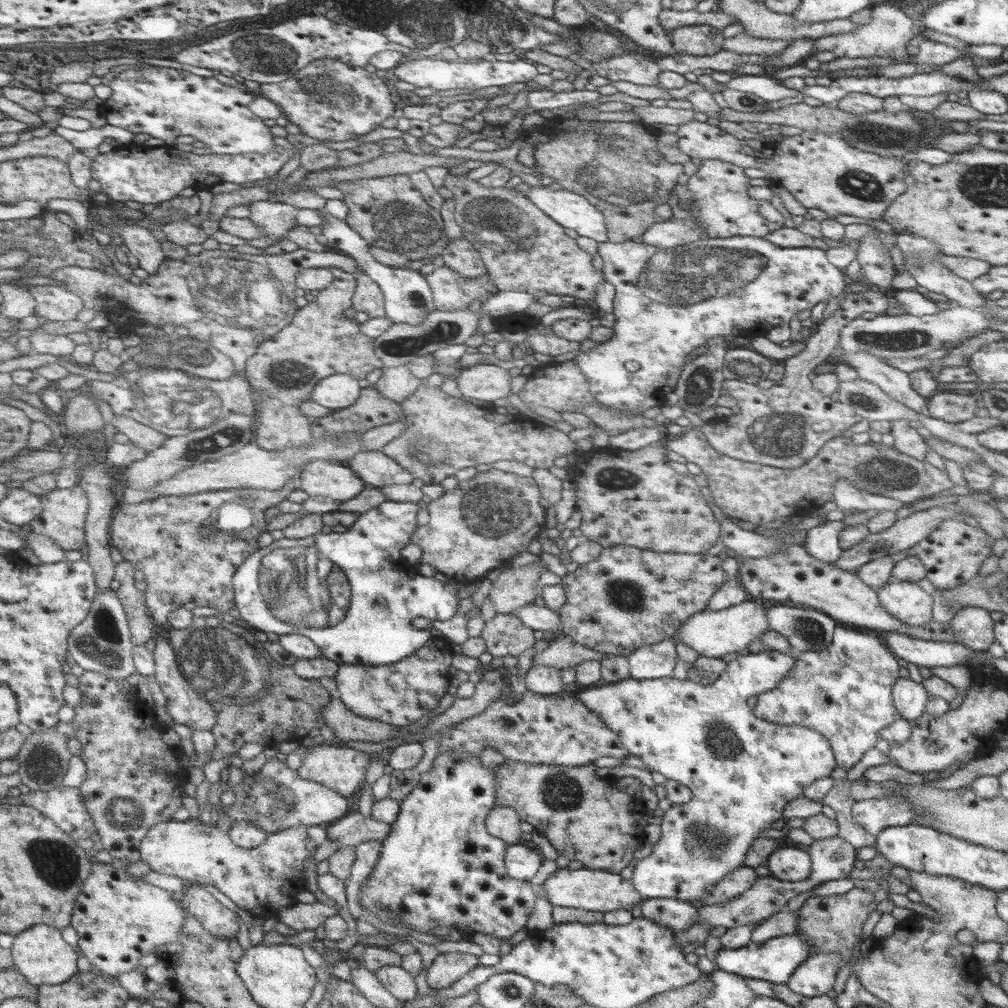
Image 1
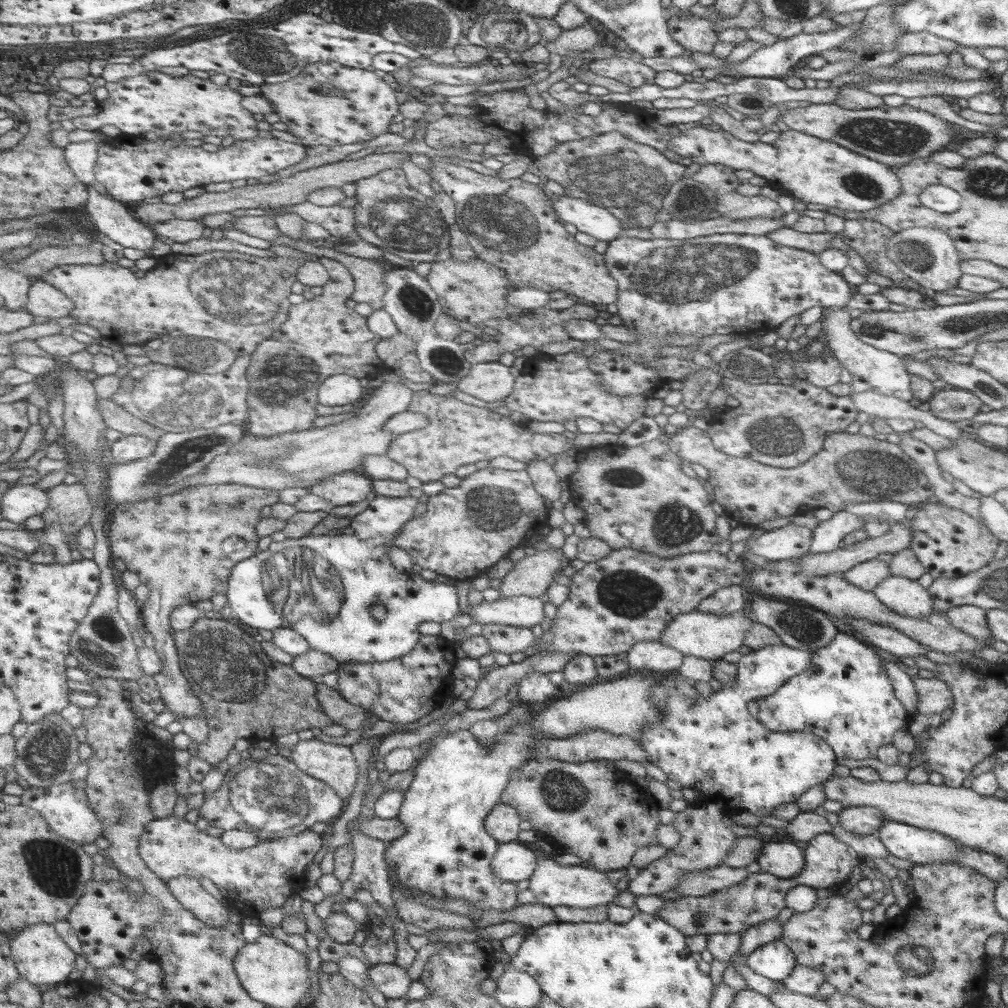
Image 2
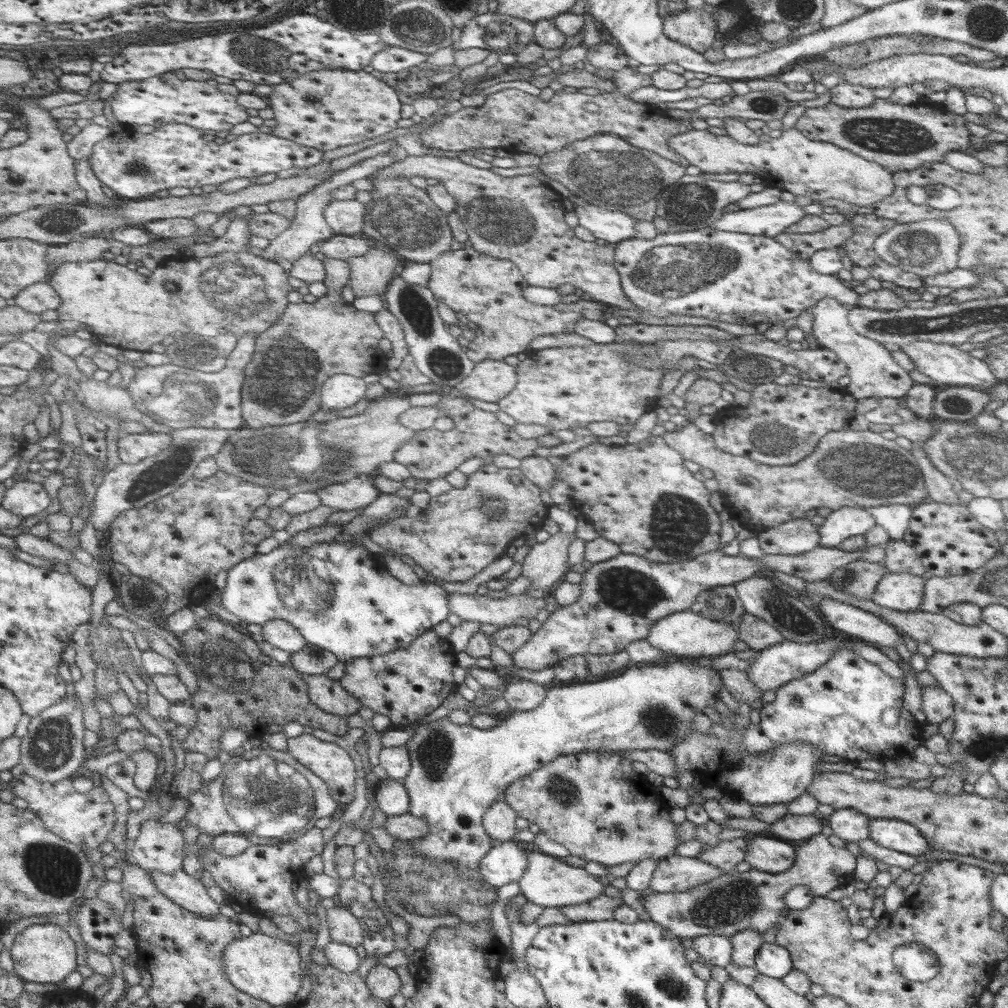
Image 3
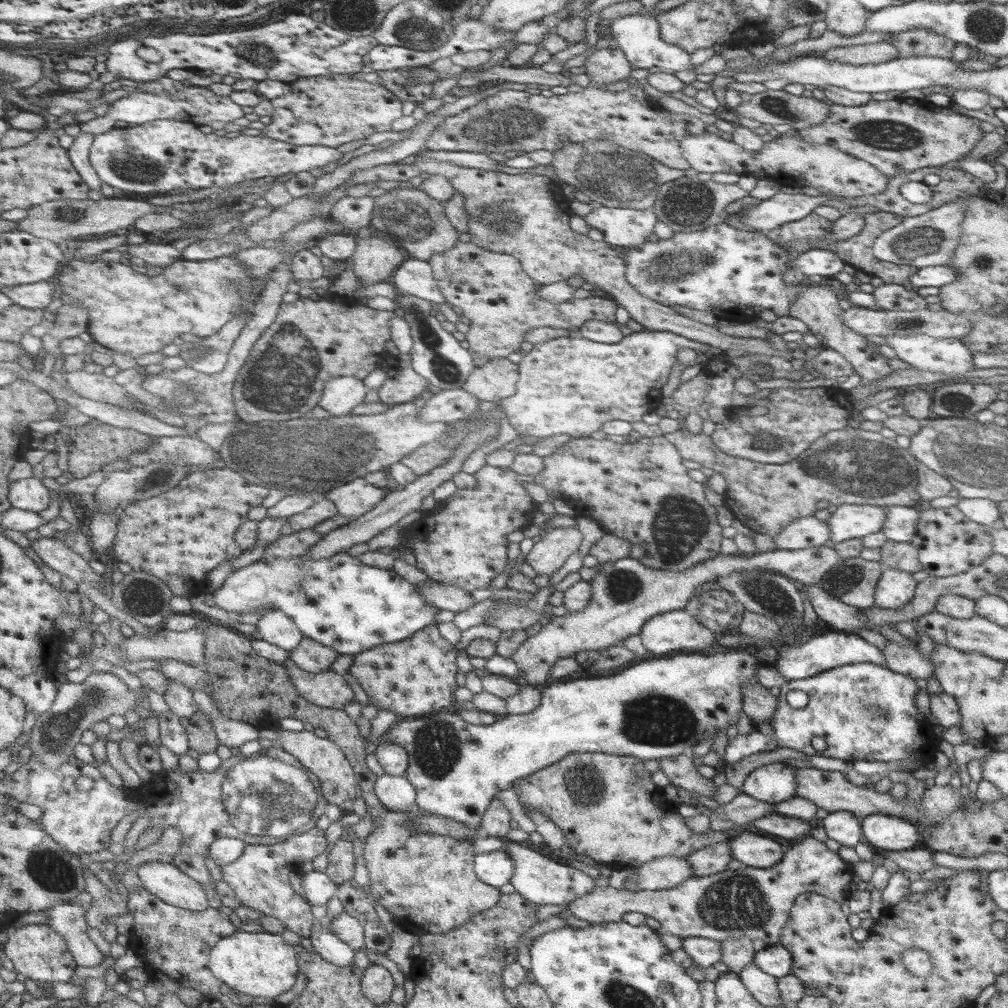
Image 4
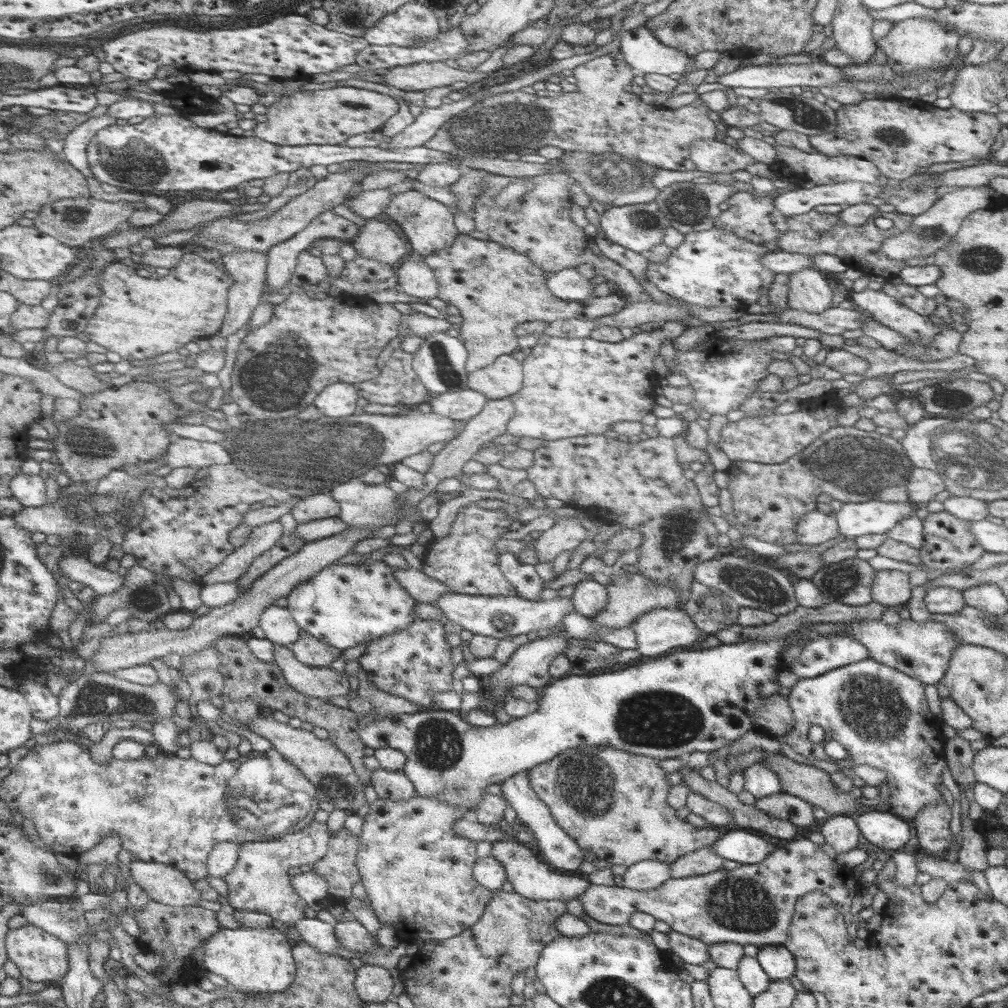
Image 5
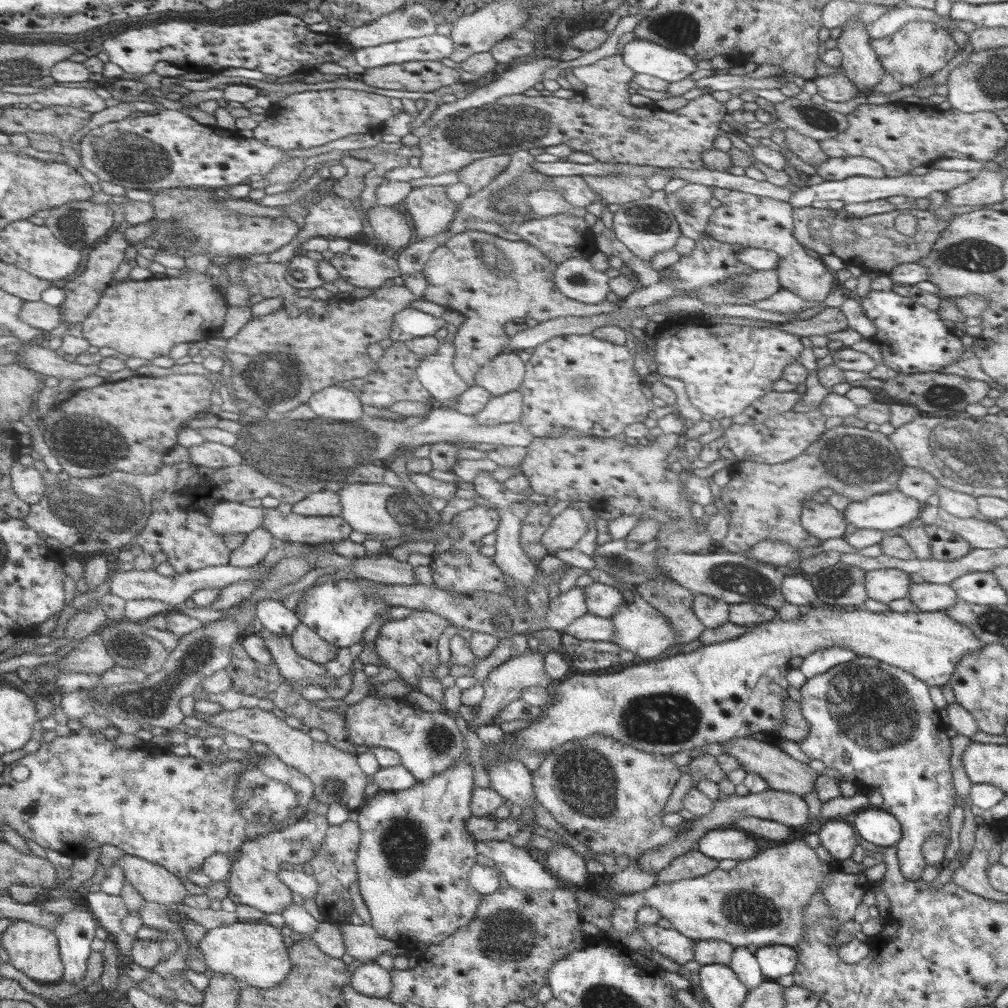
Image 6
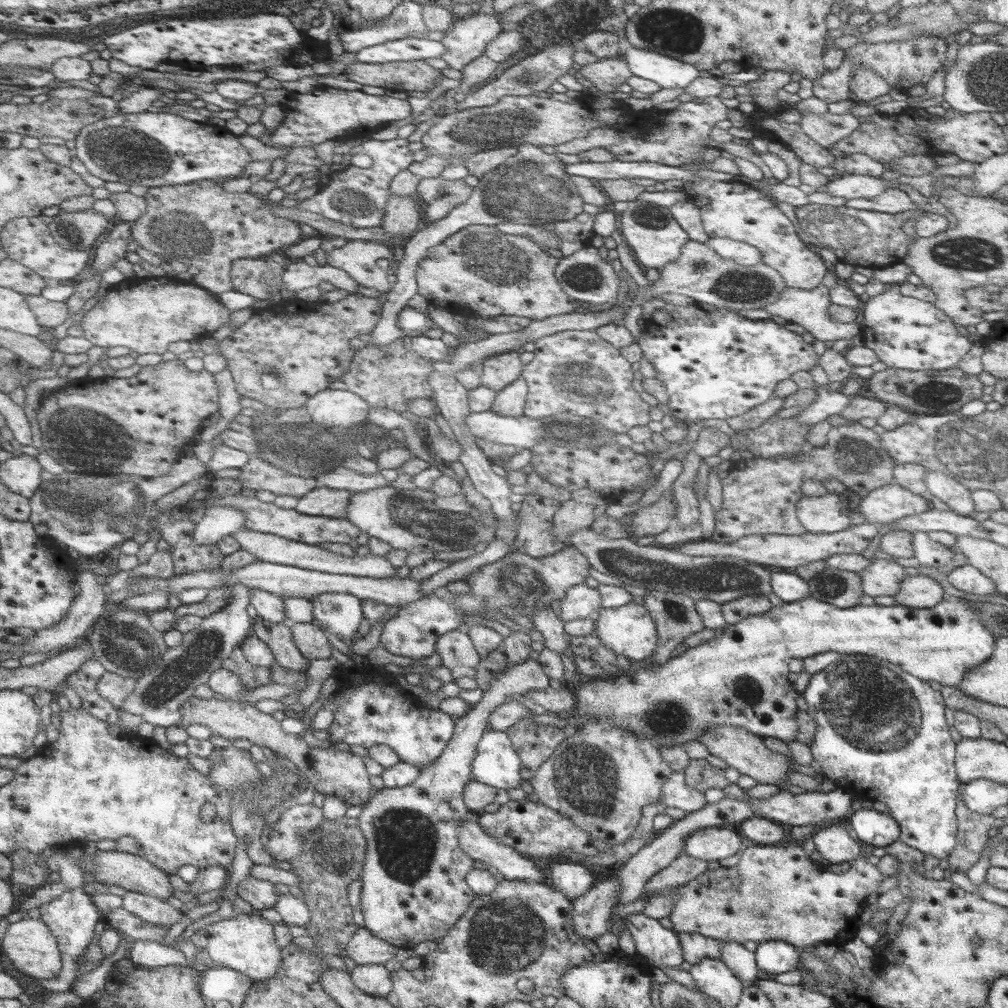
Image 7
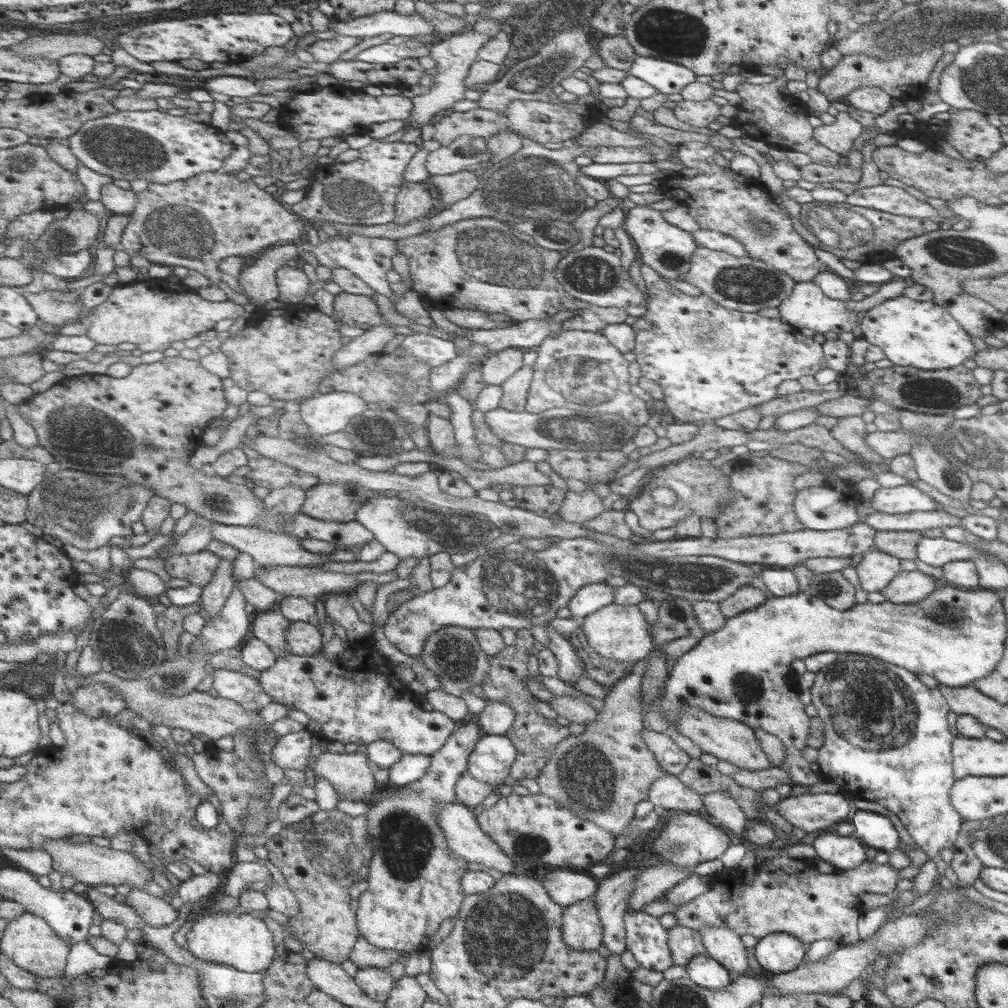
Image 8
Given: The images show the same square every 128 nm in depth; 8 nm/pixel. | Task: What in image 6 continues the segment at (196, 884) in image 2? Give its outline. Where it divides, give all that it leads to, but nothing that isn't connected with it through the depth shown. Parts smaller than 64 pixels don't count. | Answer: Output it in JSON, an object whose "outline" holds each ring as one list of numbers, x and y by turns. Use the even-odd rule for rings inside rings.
{"outline":[[129,854,116,866,124,868,127,881,146,901,170,907,172,904,183,904,184,898,189,895,181,880,162,866,148,863]]}

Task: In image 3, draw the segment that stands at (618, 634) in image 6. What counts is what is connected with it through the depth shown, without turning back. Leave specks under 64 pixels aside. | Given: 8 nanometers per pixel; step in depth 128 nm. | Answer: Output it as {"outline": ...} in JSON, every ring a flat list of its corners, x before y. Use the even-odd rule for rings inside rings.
{"outline":[[688,609,658,620,656,624,653,624,646,639,654,648,668,655,696,658,720,656,734,652,732,648,740,635,736,627,737,625,733,623,721,623,711,618,704,618]]}

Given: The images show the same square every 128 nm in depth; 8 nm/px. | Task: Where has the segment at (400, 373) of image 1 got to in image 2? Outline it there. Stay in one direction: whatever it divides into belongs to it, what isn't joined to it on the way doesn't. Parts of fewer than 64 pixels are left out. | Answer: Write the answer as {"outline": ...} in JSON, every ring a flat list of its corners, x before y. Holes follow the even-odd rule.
{"outline":[[392,371,383,374,384,383,370,400,364,401,356,416,350,420,344,420,340,424,326,426,324,428,308,428,300,432,286,432,286,434,276,434,270,438,245,434,230,448,226,454,218,455,207,465,208,469,204,473,190,475,185,482,188,486,200,486,200,484,240,484,250,485,254,488,263,488,270,491,281,491,284,488,310,487,320,483,326,477,342,474,346,471,362,471,362,459,364,455,386,455,390,443,396,437,390,432,384,432,384,423,390,417,408,410,411,404,413,391,408,389]]}

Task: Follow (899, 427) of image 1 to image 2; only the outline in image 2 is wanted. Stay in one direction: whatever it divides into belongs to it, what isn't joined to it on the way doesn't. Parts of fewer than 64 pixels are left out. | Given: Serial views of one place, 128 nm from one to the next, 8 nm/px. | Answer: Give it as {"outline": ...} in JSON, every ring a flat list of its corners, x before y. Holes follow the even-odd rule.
{"outline":[[899,433,900,442,898,446,905,449,910,457,913,457,921,467,925,469,926,476,932,483,932,490,934,495,938,498,938,502,942,502,945,506,961,510,978,518,983,522,982,515,980,515,980,501,978,496,965,496,956,491,953,483,948,482,940,472,939,464,936,460,935,450,921,440,914,439,910,433]]}

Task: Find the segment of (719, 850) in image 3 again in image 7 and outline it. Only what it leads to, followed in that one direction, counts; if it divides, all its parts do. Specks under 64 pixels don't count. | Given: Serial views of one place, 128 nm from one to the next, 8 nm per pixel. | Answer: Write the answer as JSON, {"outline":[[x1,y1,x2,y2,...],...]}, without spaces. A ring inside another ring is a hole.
{"outline":[[682,854,678,856,667,868,652,876,644,886,644,896,653,896,653,894,662,891,662,889,674,889,685,885,687,882,698,879,700,874,707,872,709,862,697,860,692,856]]}

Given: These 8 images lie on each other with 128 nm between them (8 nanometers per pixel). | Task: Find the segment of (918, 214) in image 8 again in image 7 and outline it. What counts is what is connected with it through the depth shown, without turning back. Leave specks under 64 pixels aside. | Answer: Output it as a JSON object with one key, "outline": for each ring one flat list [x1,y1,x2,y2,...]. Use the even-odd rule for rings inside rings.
{"outline":[[892,187,886,188,882,194,878,194,874,198,856,198,846,201,845,205,856,210,872,210,872,212,884,212,886,214,898,214,918,209,906,192]]}

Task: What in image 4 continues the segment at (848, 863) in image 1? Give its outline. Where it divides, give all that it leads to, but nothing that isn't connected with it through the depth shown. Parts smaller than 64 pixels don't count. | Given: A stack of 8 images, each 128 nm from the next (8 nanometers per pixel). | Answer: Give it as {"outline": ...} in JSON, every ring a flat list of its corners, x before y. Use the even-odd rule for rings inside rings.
{"outline":[[807,836,786,852,780,864,770,869,742,865,738,870,727,869,717,874,693,877,674,888,660,891,595,886,566,907,576,918,592,925,617,923,626,914,639,912,658,920,664,932,681,939,692,936,722,942,748,937,752,942,763,940,767,945,776,945,799,894,816,893,843,903,851,896,847,886,853,882,854,876,852,866,836,852,830,851,825,842]]}

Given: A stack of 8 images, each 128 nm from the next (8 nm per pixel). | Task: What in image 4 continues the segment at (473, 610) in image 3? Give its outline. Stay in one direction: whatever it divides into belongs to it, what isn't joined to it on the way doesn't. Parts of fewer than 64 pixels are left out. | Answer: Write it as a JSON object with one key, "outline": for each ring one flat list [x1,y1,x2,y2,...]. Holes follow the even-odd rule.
{"outline":[[427,581,417,584,417,590,430,604,438,607,438,610,450,610,458,614,475,604,469,592,452,585,431,584]]}

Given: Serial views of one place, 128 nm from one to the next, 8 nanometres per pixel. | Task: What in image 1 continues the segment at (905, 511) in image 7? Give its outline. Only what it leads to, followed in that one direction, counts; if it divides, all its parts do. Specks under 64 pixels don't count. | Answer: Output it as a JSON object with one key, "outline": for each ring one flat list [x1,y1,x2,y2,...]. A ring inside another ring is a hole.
{"outline":[[827,521,809,530,802,544,818,560,832,564,844,551,840,545,840,535,845,527,842,521]]}

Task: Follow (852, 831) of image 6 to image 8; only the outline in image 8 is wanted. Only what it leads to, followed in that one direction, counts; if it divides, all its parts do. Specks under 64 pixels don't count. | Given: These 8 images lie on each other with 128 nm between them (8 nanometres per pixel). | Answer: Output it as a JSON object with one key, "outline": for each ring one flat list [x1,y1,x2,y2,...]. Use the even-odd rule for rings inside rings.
{"outline":[[837,832,820,835,814,840,813,847,821,860,843,872,860,868,866,860,866,848,858,840,846,838]]}

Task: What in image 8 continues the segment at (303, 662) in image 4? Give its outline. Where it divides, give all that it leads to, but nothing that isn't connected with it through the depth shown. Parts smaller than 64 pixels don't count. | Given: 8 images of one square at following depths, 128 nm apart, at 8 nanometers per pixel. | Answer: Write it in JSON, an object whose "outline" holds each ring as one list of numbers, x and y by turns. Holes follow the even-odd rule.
{"outline":[[291,621,286,630,288,652,298,656,314,656,323,649,322,634,317,625,304,621]]}

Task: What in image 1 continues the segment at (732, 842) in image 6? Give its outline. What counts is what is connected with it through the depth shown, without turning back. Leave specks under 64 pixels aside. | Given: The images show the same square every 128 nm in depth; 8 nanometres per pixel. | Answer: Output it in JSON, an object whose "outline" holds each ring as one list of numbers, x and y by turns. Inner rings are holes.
{"outline":[[785,846,768,858,766,866,772,877,786,882,807,880,812,872,812,858,809,852,802,852,797,847]]}

